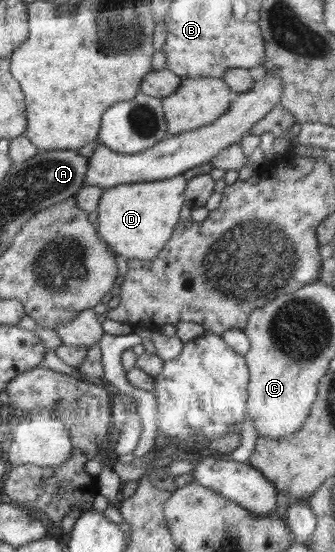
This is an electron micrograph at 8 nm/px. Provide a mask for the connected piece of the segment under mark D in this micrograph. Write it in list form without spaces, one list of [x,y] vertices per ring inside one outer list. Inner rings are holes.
[[[178,175],[164,180],[121,184],[105,189],[97,208],[97,235],[108,247],[113,248],[115,254],[129,260],[155,260],[180,222],[187,184],[184,176]]]

